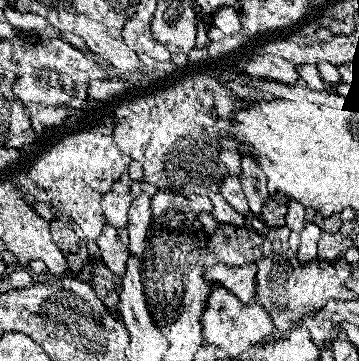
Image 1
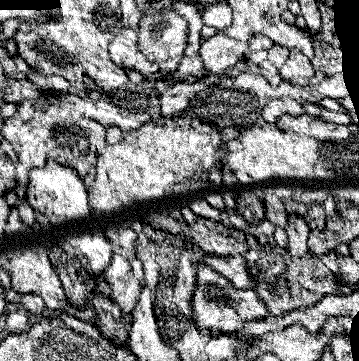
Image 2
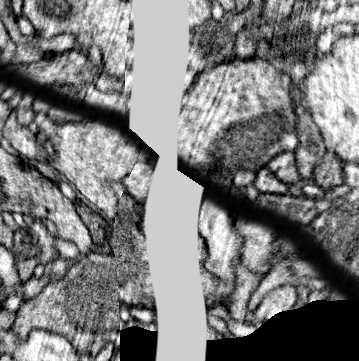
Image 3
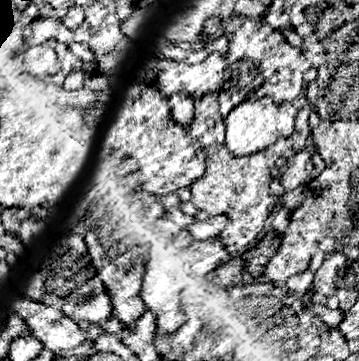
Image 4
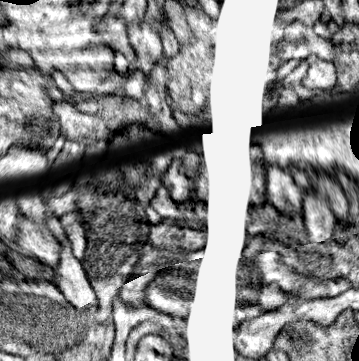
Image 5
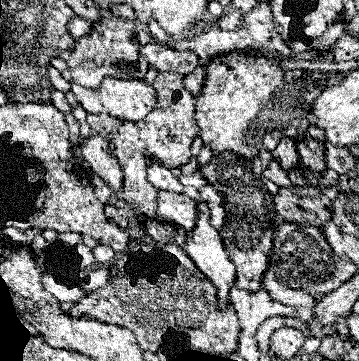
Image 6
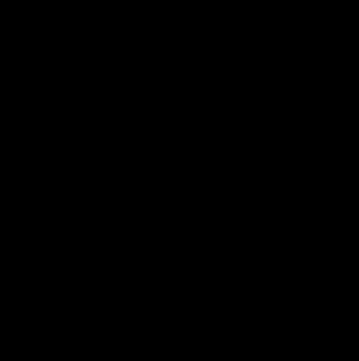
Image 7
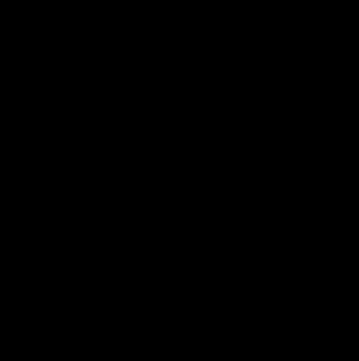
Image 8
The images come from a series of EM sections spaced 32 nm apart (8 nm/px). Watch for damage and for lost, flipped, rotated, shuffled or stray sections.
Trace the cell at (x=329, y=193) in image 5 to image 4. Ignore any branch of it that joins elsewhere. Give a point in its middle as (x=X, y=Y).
(x=10, y=219)

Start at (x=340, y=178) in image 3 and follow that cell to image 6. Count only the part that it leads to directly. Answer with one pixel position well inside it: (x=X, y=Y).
(x=311, y=151)

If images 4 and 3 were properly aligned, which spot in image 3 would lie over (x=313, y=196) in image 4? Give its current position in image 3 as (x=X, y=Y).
(x=26, y=170)

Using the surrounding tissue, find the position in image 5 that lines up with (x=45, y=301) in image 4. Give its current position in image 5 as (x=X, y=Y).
(x=259, y=312)

